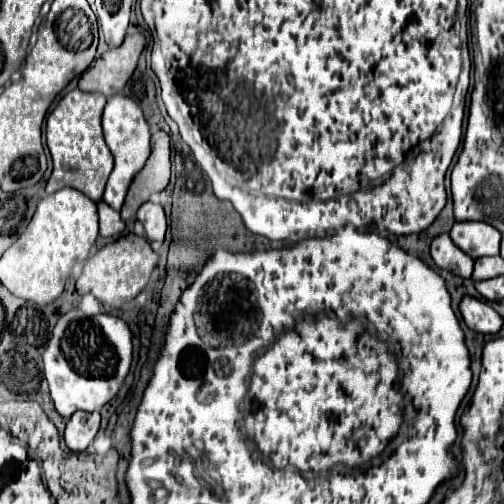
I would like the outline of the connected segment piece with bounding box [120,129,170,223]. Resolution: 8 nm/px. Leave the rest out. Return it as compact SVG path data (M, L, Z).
M160 129L152 133L152 153L144 165L144 169L134 177L128 197L122 205L122 219L128 223L136 217L138 207L150 199L152 193L160 193L166 189L170 181L170 135Z

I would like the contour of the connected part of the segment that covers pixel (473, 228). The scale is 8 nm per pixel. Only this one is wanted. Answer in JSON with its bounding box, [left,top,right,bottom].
[450,221,500,259]

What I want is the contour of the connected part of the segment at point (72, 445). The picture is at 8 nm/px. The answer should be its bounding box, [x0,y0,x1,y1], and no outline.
[64,411,100,451]

